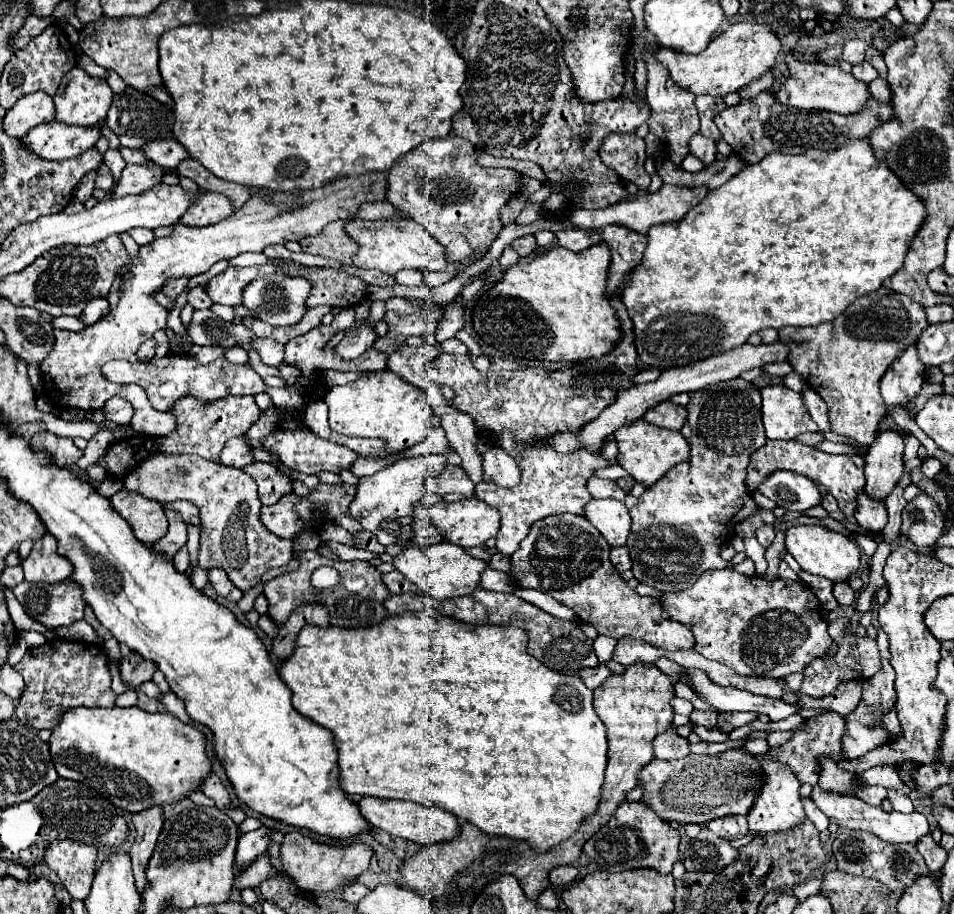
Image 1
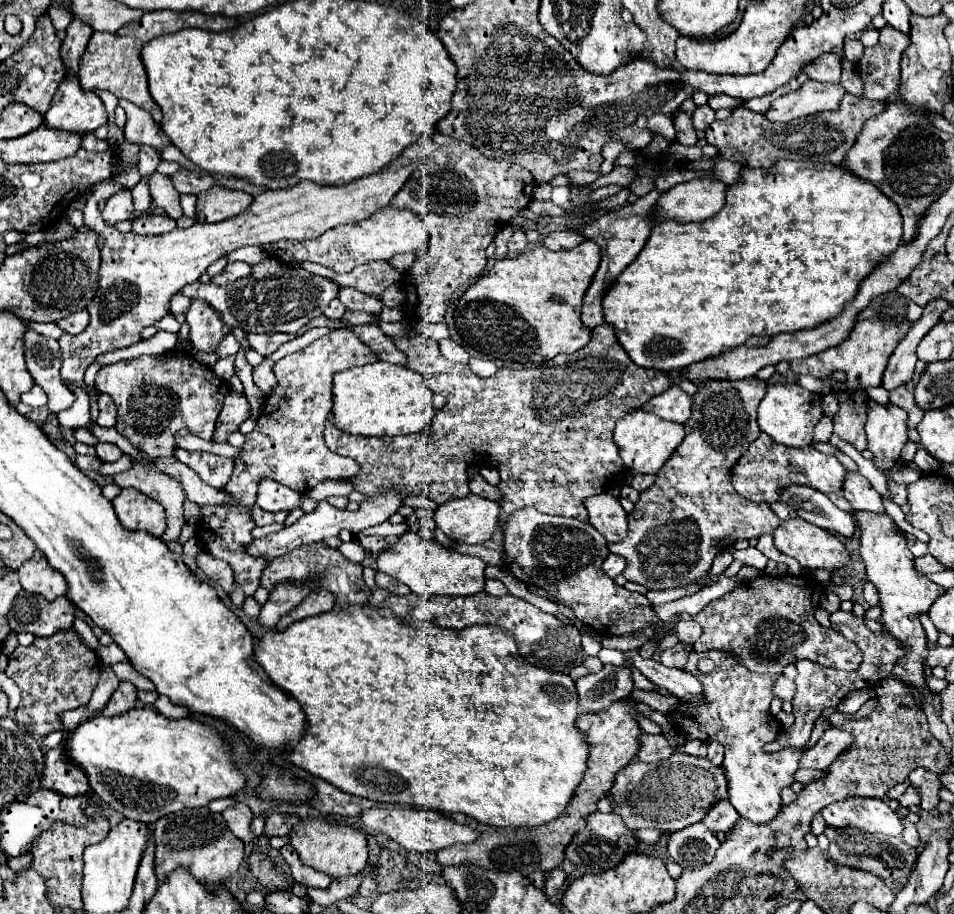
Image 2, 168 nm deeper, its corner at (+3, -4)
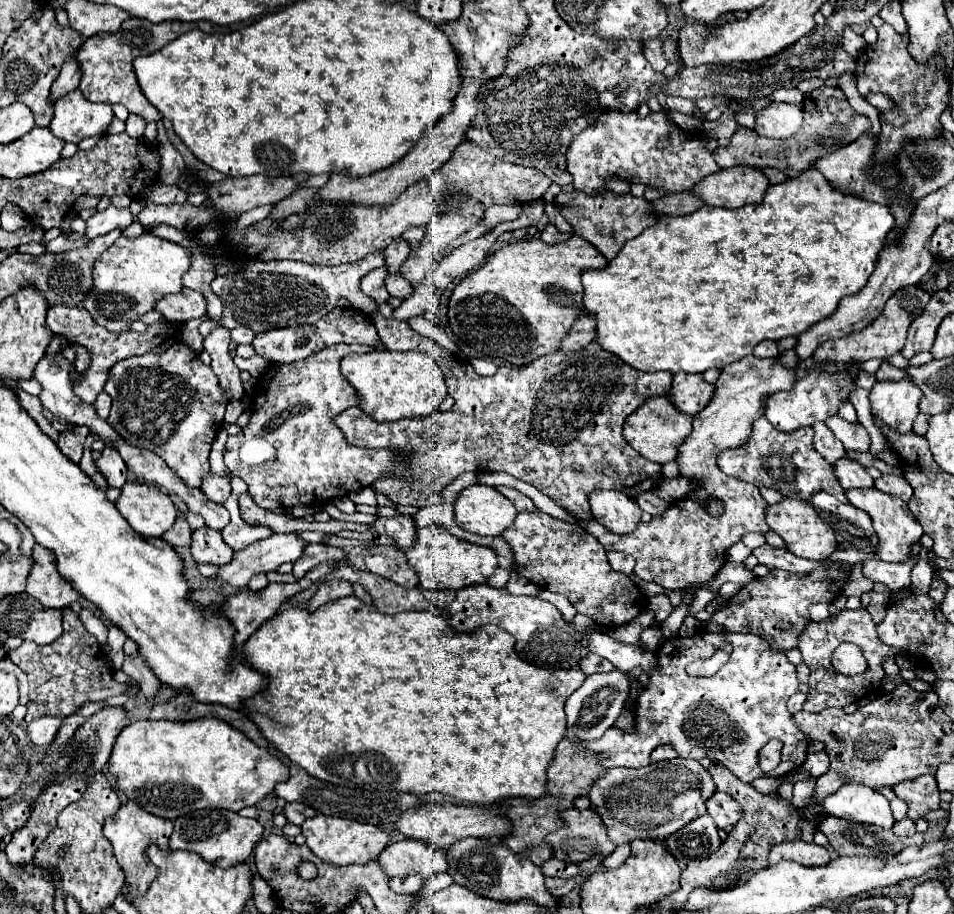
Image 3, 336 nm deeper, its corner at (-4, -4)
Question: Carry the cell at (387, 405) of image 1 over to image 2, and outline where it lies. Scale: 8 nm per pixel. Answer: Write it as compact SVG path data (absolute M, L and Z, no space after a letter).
M384 361L336 373L332 403L332 421L336 429L362 437L394 437L420 433L436 413L428 383L420 379L416 371Z

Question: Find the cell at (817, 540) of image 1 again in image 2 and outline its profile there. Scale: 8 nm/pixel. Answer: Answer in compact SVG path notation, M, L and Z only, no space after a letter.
M788 519L782 521L780 527L774 533L774 545L778 551L782 551L788 557L794 557L804 569L816 571L816 569L824 569L824 571L840 571L844 567L848 567L852 563L852 557L848 553L848 549L844 547L844 543L830 531L824 531L804 519Z

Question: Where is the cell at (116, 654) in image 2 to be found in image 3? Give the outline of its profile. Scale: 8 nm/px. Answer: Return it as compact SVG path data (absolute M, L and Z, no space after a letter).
M81 609L79 617L81 617L81 623L85 625L85 629L87 629L91 635L95 635L101 645L105 645L105 637L107 637L107 627L105 627L105 623L103 623L99 617L95 617L89 609Z

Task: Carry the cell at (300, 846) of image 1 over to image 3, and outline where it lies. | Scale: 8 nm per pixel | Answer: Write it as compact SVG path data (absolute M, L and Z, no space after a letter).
M321 813L303 821L301 829L303 829L303 835L307 837L307 847L319 859L333 863L333 865L353 865L353 863L373 861L389 843L389 835L375 825L359 823L359 821L343 819L343 817L329 817Z

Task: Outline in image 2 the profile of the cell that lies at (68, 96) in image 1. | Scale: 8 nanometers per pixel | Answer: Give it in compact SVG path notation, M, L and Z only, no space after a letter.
M76 75L64 77L44 119L48 127L72 133L90 133L108 123L102 99L92 91L84 91Z

